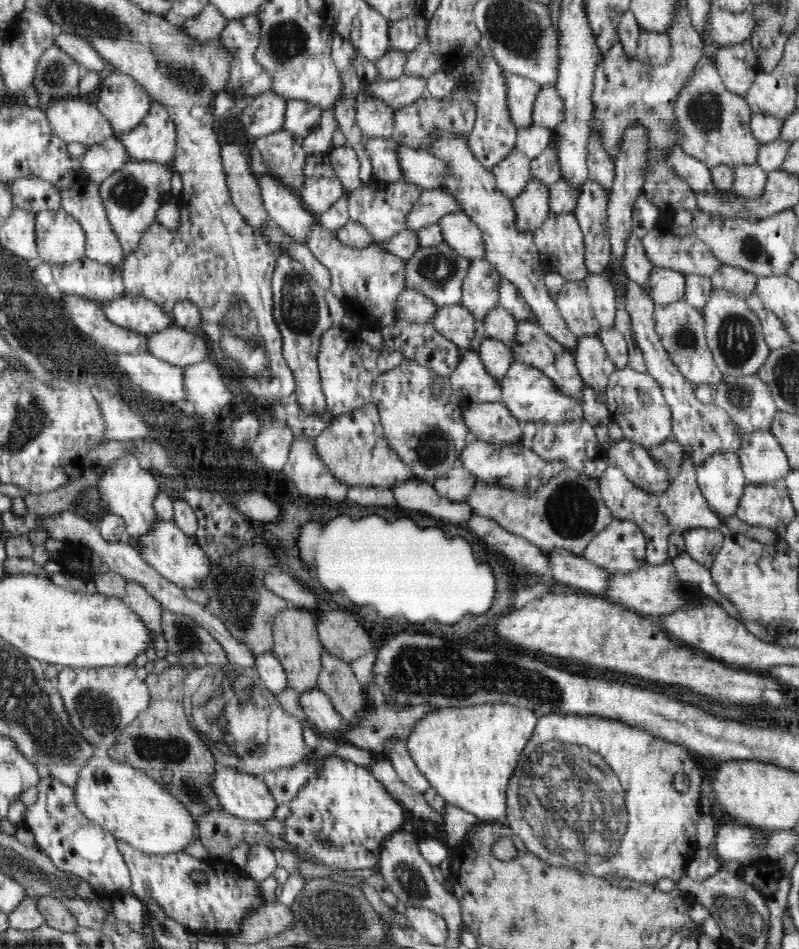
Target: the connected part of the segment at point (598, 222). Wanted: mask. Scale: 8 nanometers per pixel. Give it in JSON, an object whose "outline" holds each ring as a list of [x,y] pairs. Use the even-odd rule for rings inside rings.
{"outline":[[[591,180],[584,184],[573,214],[584,236],[587,272],[605,273],[611,262],[611,242],[607,229],[607,206],[610,192]]]}

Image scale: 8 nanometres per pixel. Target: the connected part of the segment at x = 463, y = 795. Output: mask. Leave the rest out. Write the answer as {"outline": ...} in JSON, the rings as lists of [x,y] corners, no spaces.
{"outline":[[[485,703],[468,707],[440,707],[427,716],[410,732],[406,738],[412,759],[431,788],[444,798],[444,802],[471,812],[478,821],[504,819],[506,817],[506,794],[514,770],[526,742],[531,743],[534,726],[538,716],[530,710],[507,703]]]}

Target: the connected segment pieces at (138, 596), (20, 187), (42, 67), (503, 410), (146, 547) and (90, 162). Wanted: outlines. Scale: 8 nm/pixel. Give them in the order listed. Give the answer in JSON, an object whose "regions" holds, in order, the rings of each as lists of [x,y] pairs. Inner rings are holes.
{"regions":[[[[126,580],[127,602],[150,630],[153,638],[152,655],[158,659],[165,659],[168,653],[168,645],[164,641],[161,628],[161,604],[138,582]]],[[[16,178],[10,183],[10,193],[12,193],[14,208],[24,209],[34,214],[42,210],[62,208],[60,190],[40,178]]],[[[47,48],[35,66],[33,87],[47,104],[64,98],[78,98],[78,81],[83,69],[61,48]]],[[[502,402],[468,403],[462,418],[472,439],[496,445],[522,442],[520,422]]],[[[154,522],[150,534],[140,536],[134,548],[146,563],[152,565],[161,575],[164,575],[164,578],[177,584],[181,589],[196,590],[210,576],[209,556],[194,537],[184,534],[174,522]]],[[[118,135],[108,137],[101,143],[87,147],[81,156],[85,181],[101,185],[108,176],[120,172],[124,164],[130,162],[124,145],[117,138]]]]}

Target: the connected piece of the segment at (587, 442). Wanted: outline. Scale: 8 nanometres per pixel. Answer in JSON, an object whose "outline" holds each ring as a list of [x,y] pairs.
{"outline":[[[584,418],[538,425],[531,448],[540,458],[560,460],[564,462],[566,468],[577,470],[588,478],[599,479],[608,465],[608,452],[600,447],[594,427],[590,426],[590,423]]]}

